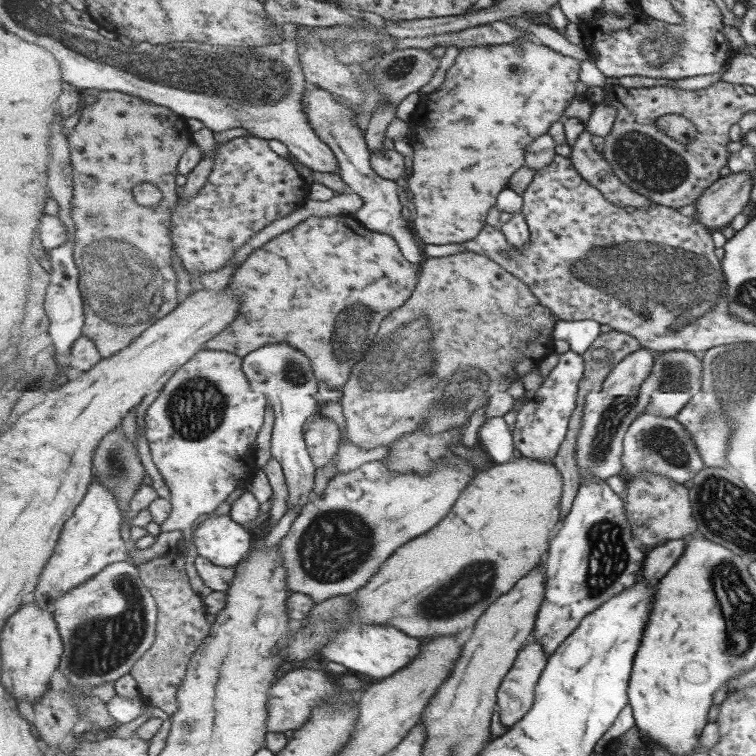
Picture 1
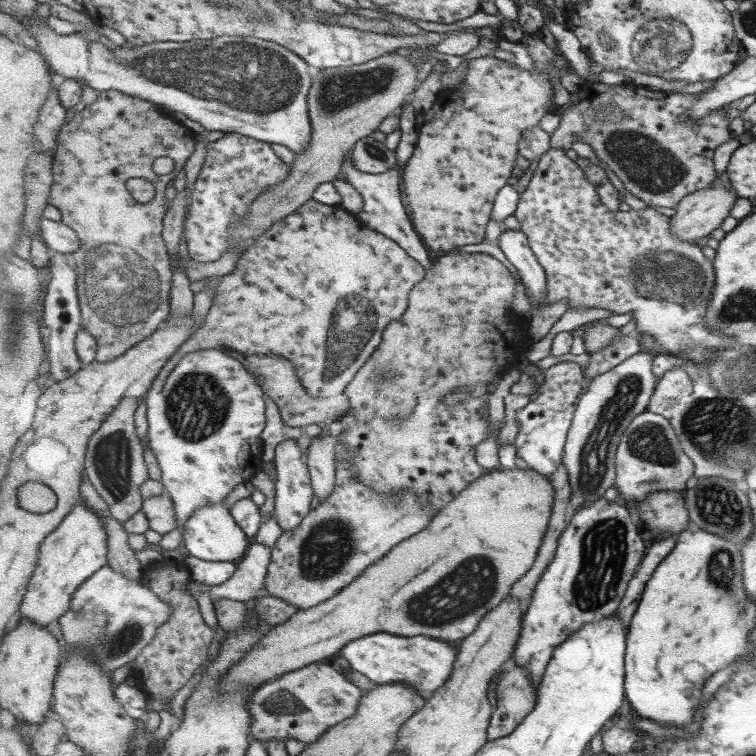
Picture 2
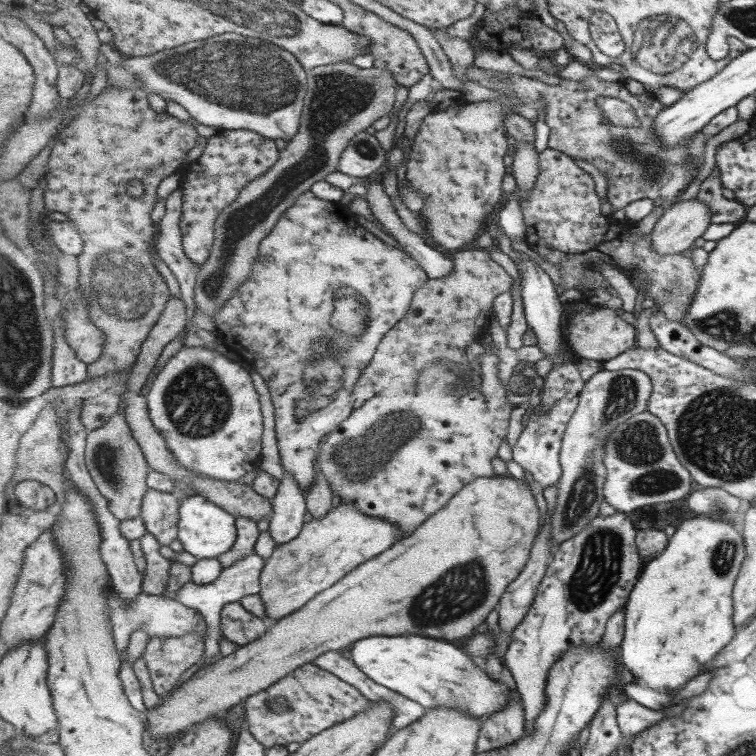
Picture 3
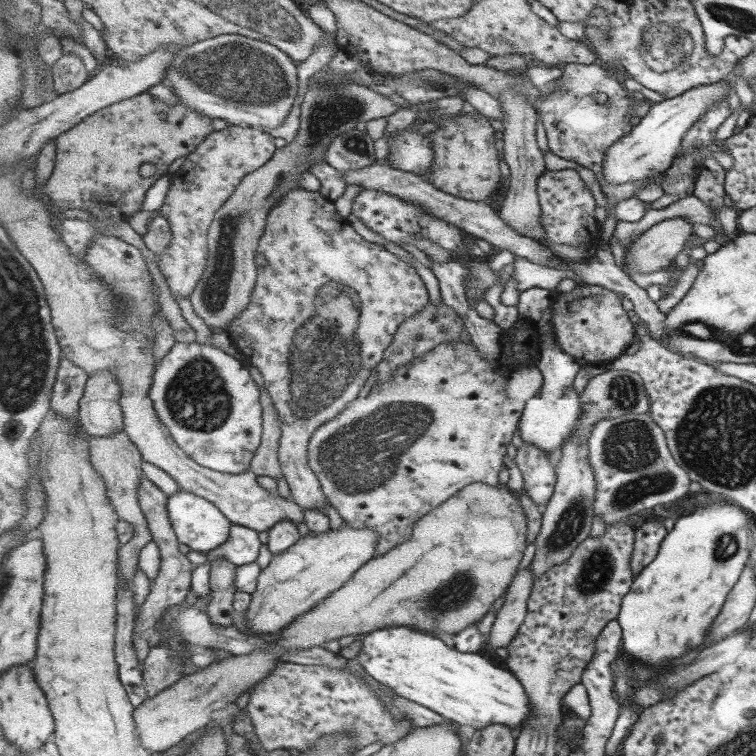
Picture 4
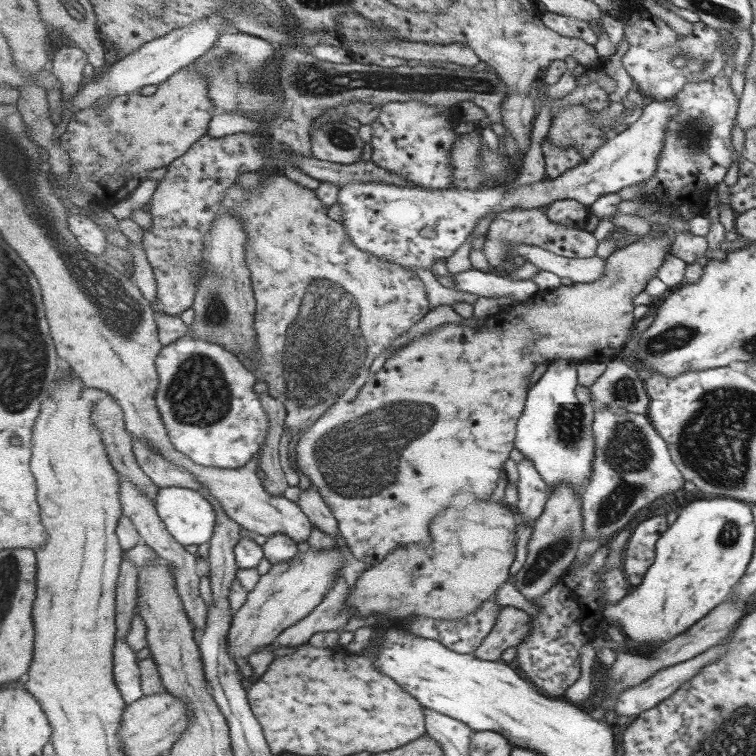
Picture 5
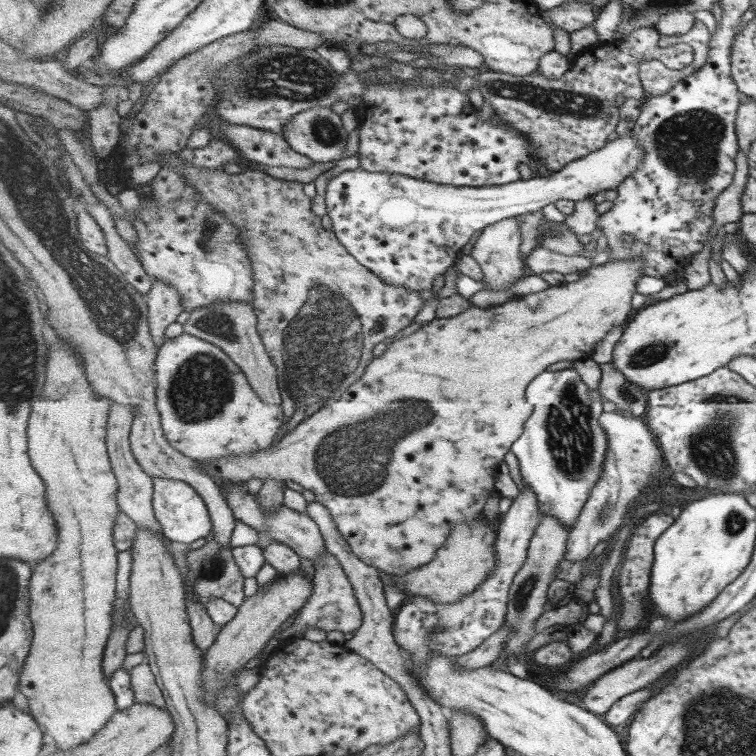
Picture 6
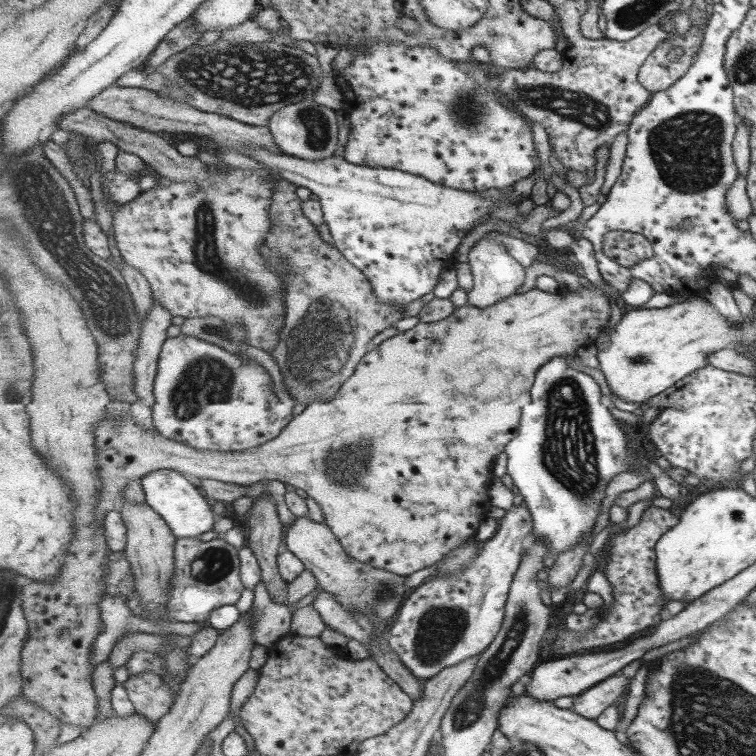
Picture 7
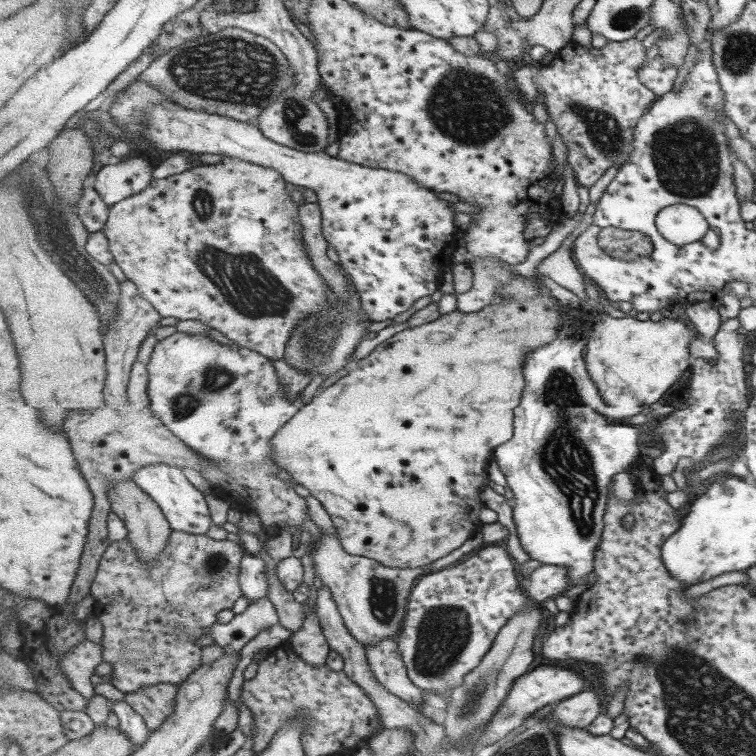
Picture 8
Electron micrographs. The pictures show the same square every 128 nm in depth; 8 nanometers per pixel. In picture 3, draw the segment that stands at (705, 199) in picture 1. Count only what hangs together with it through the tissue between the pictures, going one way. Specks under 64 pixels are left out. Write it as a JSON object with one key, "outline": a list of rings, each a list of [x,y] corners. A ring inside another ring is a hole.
{"outline":[[[699,197],[666,207],[653,227],[654,249],[661,255],[689,253],[712,225],[711,207]]]}

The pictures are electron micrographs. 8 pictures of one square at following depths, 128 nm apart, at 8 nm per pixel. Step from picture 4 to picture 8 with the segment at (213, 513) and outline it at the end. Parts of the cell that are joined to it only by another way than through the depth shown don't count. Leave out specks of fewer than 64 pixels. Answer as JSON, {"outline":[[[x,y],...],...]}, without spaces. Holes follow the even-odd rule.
{"outline":[[[159,463],[143,467],[133,475],[133,480],[162,508],[172,530],[191,534],[205,534],[211,530],[213,519],[204,491],[199,490],[178,467]]]}

